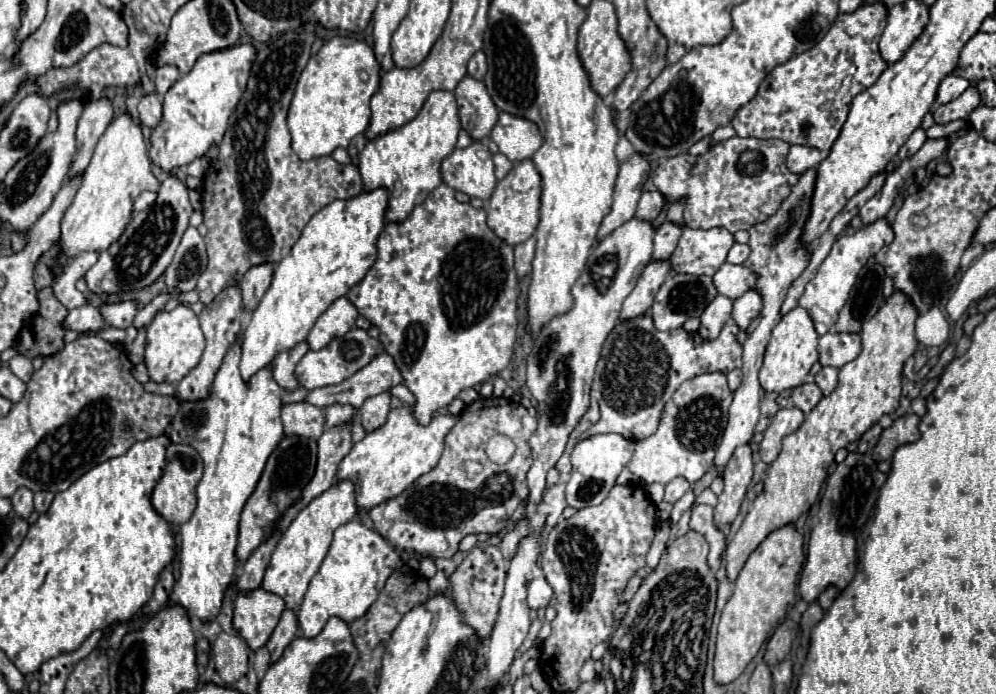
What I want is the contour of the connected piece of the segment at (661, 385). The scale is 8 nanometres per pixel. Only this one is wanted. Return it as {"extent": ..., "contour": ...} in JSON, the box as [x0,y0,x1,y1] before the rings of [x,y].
{"extent":[555,313,743,475],"contour":[[[649,313],[629,321],[619,321],[609,333],[595,369],[591,407],[583,415],[577,429],[569,435],[567,449],[555,467],[563,475],[569,473],[569,457],[573,447],[589,435],[619,433],[629,441],[639,441],[653,435],[657,431],[663,405],[671,399],[671,395],[683,381],[711,371],[729,373],[731,369],[741,367],[743,349],[735,341],[737,333],[739,327],[727,323],[717,339],[707,341],[699,333],[689,333],[683,327],[665,333],[657,331]]]}

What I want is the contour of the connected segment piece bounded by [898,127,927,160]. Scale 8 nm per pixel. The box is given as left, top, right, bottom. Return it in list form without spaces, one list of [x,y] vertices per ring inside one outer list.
[[[919,127],[916,129],[906,141],[905,145],[901,147],[898,154],[901,160],[906,159],[914,155],[927,140],[926,132]]]

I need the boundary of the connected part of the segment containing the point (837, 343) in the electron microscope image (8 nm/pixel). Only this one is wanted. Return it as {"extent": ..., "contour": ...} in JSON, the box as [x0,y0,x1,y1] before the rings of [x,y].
{"extent":[819,333,861,367],"contour":[[[833,333],[819,337],[819,363],[825,367],[843,367],[861,353],[861,337],[857,333]]]}

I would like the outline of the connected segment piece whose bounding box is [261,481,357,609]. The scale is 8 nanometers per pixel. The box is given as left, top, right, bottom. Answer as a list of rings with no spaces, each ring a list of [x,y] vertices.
[[[349,481],[335,483],[331,489],[315,497],[305,509],[301,509],[301,513],[291,521],[287,531],[281,535],[281,541],[277,543],[271,561],[267,565],[261,587],[269,593],[279,595],[285,601],[287,609],[297,609],[303,601],[311,577],[319,571],[319,565],[329,551],[335,529],[351,521],[355,513],[357,513],[357,505],[353,495],[353,485]]]

